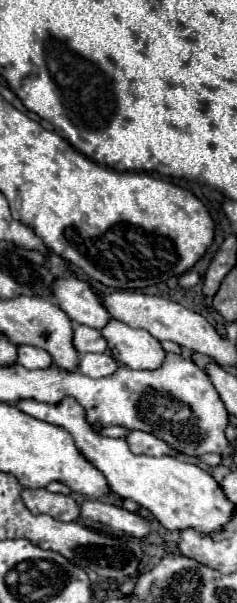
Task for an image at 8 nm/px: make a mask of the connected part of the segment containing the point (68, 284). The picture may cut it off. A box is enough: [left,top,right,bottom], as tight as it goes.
[50,276,110,328]

